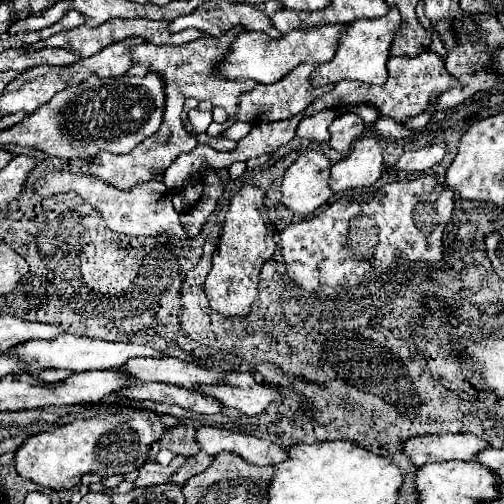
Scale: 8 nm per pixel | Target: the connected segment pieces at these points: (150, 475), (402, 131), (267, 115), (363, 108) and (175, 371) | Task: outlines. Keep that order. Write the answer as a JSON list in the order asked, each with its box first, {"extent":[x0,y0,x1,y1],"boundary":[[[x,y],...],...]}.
[{"extent":[135,456,185,486],"boundary":[[[175,456],[171,460],[169,466],[161,466],[157,462],[145,462],[141,468],[139,468],[139,478],[135,480],[135,486],[157,486],[157,484],[163,484],[163,482],[169,482],[171,474],[185,464],[185,456]]]},{"extent":[375,116,415,140],"boundary":[[[381,116],[381,118],[375,122],[375,128],[377,128],[377,132],[379,132],[381,136],[391,138],[391,140],[399,140],[399,138],[405,138],[405,136],[415,134],[413,130],[409,130],[409,128],[405,128],[403,124],[399,124],[399,122],[395,122],[395,120],[389,120],[389,118],[385,118],[385,116]]]},{"extent":[233,64,333,124],"boundary":[[[299,64],[297,68],[293,68],[285,78],[281,78],[275,84],[257,84],[253,90],[243,92],[239,96],[239,110],[235,114],[233,120],[241,120],[241,122],[249,122],[249,124],[257,124],[257,122],[277,122],[277,120],[287,120],[299,112],[303,112],[315,98],[323,96],[325,92],[329,92],[333,88],[333,84],[327,86],[319,86],[313,88],[311,86],[311,72],[315,70],[315,64]]]},{"extent":[349,104,379,124],"boundary":[[[359,104],[359,106],[349,106],[351,112],[359,114],[363,118],[365,124],[373,124],[377,118],[379,118],[379,112],[375,106],[369,106],[369,104]]]},{"extent":[123,358,227,388],"boundary":[[[135,358],[123,366],[123,372],[143,382],[163,382],[191,388],[193,384],[221,384],[227,374],[203,368],[179,358]]]}]

